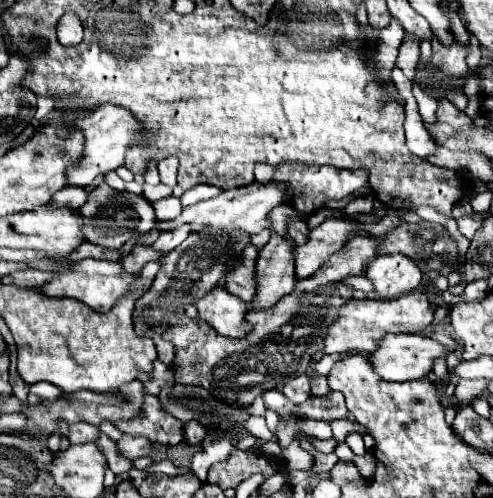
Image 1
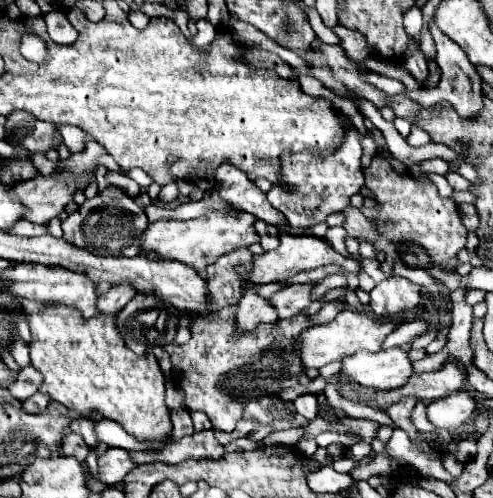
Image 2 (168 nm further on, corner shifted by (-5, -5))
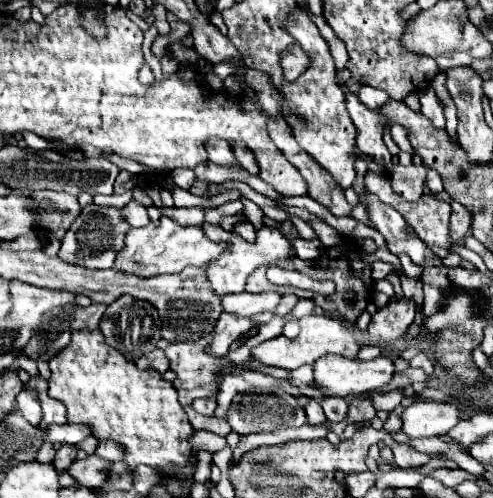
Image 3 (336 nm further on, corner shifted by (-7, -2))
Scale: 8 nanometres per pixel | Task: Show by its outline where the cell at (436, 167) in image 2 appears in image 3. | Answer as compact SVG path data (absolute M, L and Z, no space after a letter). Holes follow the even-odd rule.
M394 165L390 175L392 175L392 187L396 193L400 193L408 201L416 201L422 195L422 185L426 179L426 165Z

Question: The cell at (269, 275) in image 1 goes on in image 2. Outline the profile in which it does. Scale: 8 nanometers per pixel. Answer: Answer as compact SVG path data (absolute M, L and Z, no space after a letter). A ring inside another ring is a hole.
M248 288L244 290L244 296L238 302L234 320L236 320L236 332L244 334L244 332L252 332L258 324L278 322L278 314L266 302L266 298L260 298L252 288Z

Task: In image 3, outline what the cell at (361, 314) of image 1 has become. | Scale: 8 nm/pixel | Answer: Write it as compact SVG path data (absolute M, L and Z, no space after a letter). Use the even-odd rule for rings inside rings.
M308 315L300 319L300 333L294 339L288 339L284 335L274 337L270 341L264 341L262 345L252 349L252 357L260 359L268 367L284 367L284 369L298 369L302 365L312 365L316 359L328 353L340 353L344 357L356 357L362 349L360 343L354 341L354 325L330 315Z

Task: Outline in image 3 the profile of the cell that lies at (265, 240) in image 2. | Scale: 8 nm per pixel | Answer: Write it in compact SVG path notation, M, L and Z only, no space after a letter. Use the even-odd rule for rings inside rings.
M242 219L242 221L234 227L234 233L240 235L240 237L244 237L246 241L256 239L256 229L254 229L254 225L252 225L248 219Z

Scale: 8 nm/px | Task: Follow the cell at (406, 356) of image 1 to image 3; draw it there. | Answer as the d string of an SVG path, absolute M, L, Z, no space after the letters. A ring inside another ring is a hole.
M324 355L320 361L314 363L314 381L320 387L322 395L336 395L346 397L350 393L366 393L380 389L390 383L394 375L394 361L386 355L380 355L372 361L360 361L360 359L348 359L342 355Z

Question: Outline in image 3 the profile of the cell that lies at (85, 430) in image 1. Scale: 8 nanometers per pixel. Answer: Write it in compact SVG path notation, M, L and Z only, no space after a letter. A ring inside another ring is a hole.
M62 445L62 447L58 449L56 457L54 457L56 469L66 471L66 469L72 465L72 461L76 459L76 455L78 455L78 447L76 447L76 445Z

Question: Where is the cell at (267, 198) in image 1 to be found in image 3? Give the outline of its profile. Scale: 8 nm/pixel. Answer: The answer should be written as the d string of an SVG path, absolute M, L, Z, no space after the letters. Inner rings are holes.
M162 217L158 225L150 223L146 227L128 231L126 245L116 255L116 269L126 273L130 271L142 277L160 275L160 273L180 273L184 267L190 267L190 265L204 267L212 259L220 257L220 253L224 253L226 249L228 249L228 243L224 241L212 243L206 237L202 225L180 225L168 217Z

